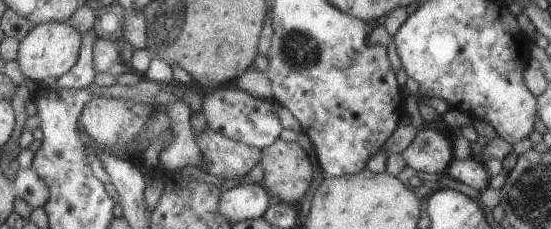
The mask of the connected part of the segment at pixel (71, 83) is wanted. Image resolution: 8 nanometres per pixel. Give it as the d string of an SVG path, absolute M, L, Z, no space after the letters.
M92 28L81 36L78 61L68 73L56 78L57 87L76 87L78 90L86 88L93 82L94 76L97 74L93 66L93 49L97 36L92 32Z

